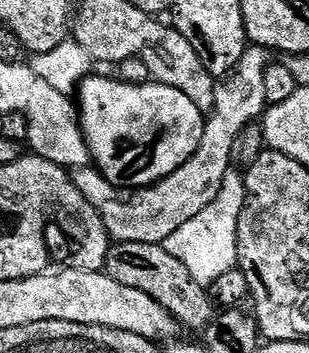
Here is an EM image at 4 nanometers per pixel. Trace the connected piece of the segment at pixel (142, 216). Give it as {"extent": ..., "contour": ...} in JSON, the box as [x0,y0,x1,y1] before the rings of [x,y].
{"extent":[73,47,269,244],"contour":[[[248,47],[247,53],[237,62],[237,66],[227,76],[222,77],[215,85],[215,106],[209,113],[209,119],[203,125],[203,137],[197,146],[197,150],[173,174],[161,178],[150,188],[118,188],[104,178],[99,169],[94,166],[76,168],[73,172],[73,179],[77,190],[85,194],[89,206],[101,214],[101,222],[105,222],[105,230],[112,241],[124,244],[125,242],[149,242],[150,244],[163,244],[173,234],[173,230],[181,230],[189,218],[197,218],[209,202],[217,198],[221,186],[225,182],[225,174],[232,171],[233,163],[230,158],[230,150],[237,134],[245,129],[247,124],[252,123],[256,118],[262,117],[265,111],[265,82],[263,75],[269,63],[269,53],[265,48]]]}

